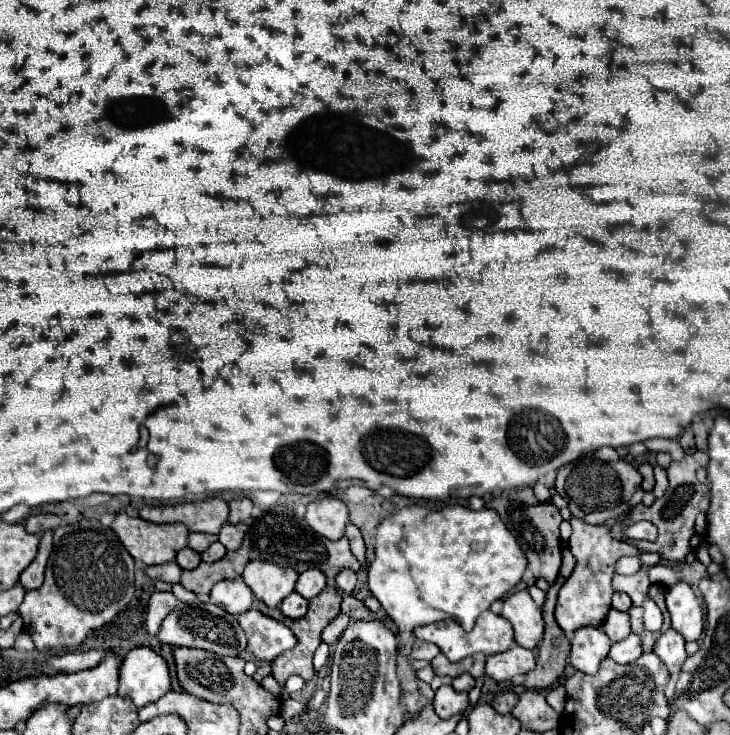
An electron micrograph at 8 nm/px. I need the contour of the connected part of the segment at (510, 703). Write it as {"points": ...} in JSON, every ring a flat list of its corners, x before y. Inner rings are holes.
{"points":[[499,692,495,698,493,698,493,702,491,702,491,706,499,712,499,714,509,714,511,710,513,710,513,706,517,704,517,694,515,692]]}

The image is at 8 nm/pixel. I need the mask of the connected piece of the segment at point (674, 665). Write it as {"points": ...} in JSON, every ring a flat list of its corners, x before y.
{"points":[[667,630,661,634,661,638,655,642,653,646,653,652,667,664,669,668,669,684,665,686,665,696,669,700,673,700,673,694,675,694,675,684,677,684,677,678,679,678,679,672,681,672,681,666,687,658,687,652,685,652,685,640,683,636,677,632,677,630]]}

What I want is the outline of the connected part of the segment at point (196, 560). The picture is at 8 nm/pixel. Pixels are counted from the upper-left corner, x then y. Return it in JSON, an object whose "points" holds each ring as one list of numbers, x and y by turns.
{"points":[[183,548,181,552,177,552,175,562,177,562,183,570,193,570,193,568,197,568,197,566,201,564,201,556,199,556,195,550,191,550,191,548]]}

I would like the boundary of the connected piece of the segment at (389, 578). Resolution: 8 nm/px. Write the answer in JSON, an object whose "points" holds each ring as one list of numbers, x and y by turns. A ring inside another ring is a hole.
{"points":[[415,504,401,508,377,526,375,560,369,566,369,590,397,624,397,678,401,682,405,718,415,718,425,708,409,660,415,640,413,630,453,618,465,632,471,632,479,614,521,582,525,568,525,552,491,508,475,512,459,504,443,508]]}

